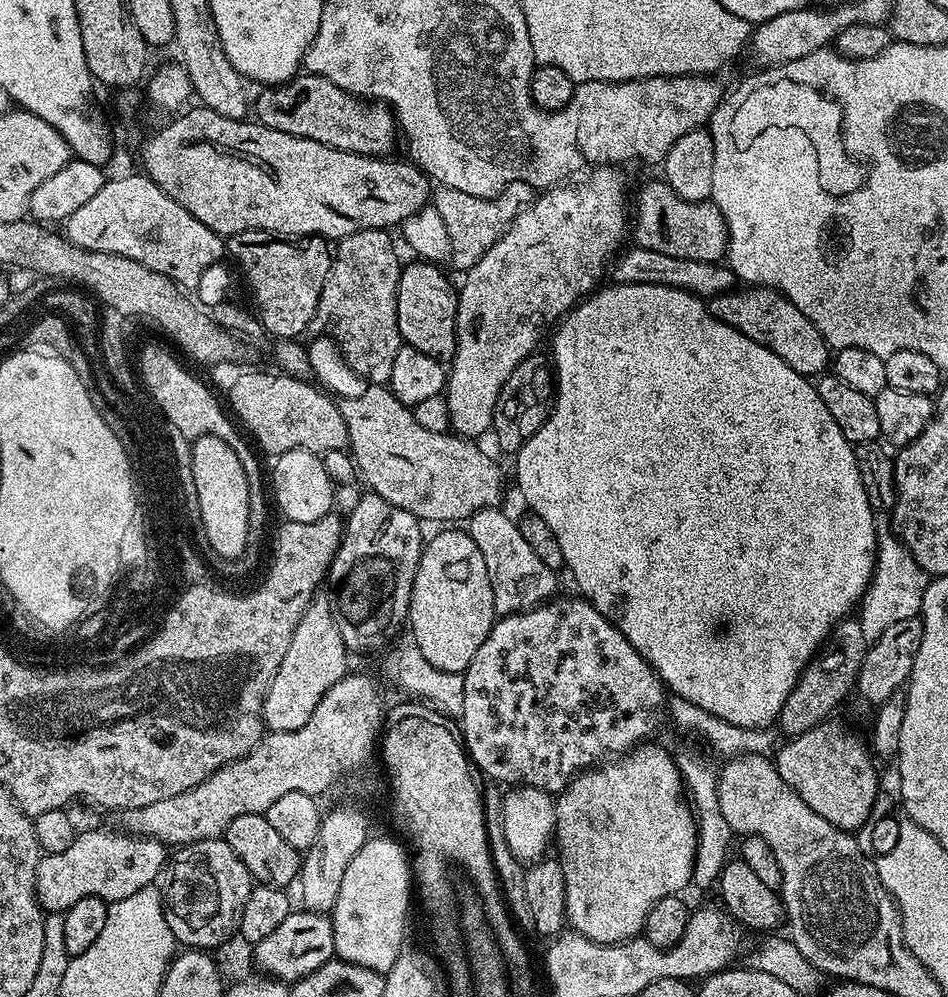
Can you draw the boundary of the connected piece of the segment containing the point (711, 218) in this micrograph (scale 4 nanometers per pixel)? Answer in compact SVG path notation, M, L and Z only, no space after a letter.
M660 178L650 181L634 200L634 223L630 232L633 237L636 235L635 243L639 247L670 254L670 258L720 262L728 250L726 218L718 205L682 198Z

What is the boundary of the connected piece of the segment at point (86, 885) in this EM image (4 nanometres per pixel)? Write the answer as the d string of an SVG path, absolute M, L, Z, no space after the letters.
M117 830L117 832L84 832L81 831L76 837L76 841L66 850L62 850L62 854L44 854L41 855L40 864L36 867L36 898L40 902L41 908L45 913L64 912L70 906L74 906L74 902L78 902L78 898L86 898L87 896L101 896L102 899L109 902L121 900L122 898L130 898L130 894L138 894L138 890L155 885L156 875L163 873L166 868L166 856L164 860L165 845L160 841L150 838L149 836L133 836L131 832Z

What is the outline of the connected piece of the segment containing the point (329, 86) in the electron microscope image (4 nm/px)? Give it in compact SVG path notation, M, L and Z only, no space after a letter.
M300 74L287 84L268 86L254 100L254 116L270 130L282 130L282 134L294 134L294 138L310 138L310 142L322 142L322 146L337 148L343 152L357 152L363 156L387 157L398 140L396 117L387 104L373 106L352 92L334 86L328 78Z

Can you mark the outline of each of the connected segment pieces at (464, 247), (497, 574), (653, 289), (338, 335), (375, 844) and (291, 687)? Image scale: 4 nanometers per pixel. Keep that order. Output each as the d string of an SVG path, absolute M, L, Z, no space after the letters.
M513 182L491 200L474 198L474 194L462 194L462 190L437 187L434 192L434 206L438 214L442 214L446 230L452 239L450 264L461 270L473 268L478 258L482 258L494 246L496 239L514 222L514 218L530 207L533 199L534 190L526 182Z
M483 508L466 521L466 531L474 538L474 546L482 550L482 558L486 561L486 574L490 574L490 590L494 594L497 617L529 612L557 595L557 573L543 564L534 550L530 550L526 538L522 538L519 523L502 513L500 508Z
M613 283L611 287L601 287L591 296L581 300L563 320L555 325L551 333L553 336L550 360L554 365L554 407L549 411L548 421L521 446L519 452L515 453L516 484L520 487L525 502L528 503L527 507L539 514L546 522L546 526L550 526L550 530L554 530L554 538L558 538L558 546L562 546L567 571L572 571L572 576L580 587L579 595L583 599L591 600L593 606L616 625L617 630L628 639L630 646L634 646L634 650L638 650L638 654L642 654L647 664L651 664L652 669L660 675L665 689L673 697L690 702L698 706L702 712L714 714L722 718L722 722L730 722L734 726L767 728L779 721L782 706L786 698L790 698L798 678L804 673L805 666L812 663L812 657L821 651L822 645L833 635L836 625L851 613L848 611L851 608L853 611L864 599L864 592L872 580L872 571L876 565L877 517L866 498L866 490L862 486L862 474L858 474L855 447L844 437L842 430L838 430L838 422L834 422L830 410L826 410L826 402L822 402L822 398L816 392L815 383L809 377L790 370L790 366L786 366L786 362L782 362L778 354L746 338L746 334L734 330L734 326L726 326L726 322L718 322L718 318L710 314L707 303L701 297L670 286Z
M371 228L337 243L320 307L332 319L331 335L345 362L371 385L385 385L403 340L397 324L397 286L403 268L387 229Z
M373 835L364 843L362 850L354 854L350 866L346 866L342 890L338 890L338 902L334 902L330 913L334 926L336 956L354 966L366 966L366 970L374 970L381 974L388 973L394 962L398 962L400 953L405 951L404 935L408 932L408 903L412 904L414 900L414 877L409 849L407 847L404 849L399 844L401 841L395 835L392 836Z
M317 591L300 616L291 635L290 647L267 691L263 702L265 727L271 732L301 729L326 692L348 674L348 659L349 653L334 622L331 597L325 591Z

